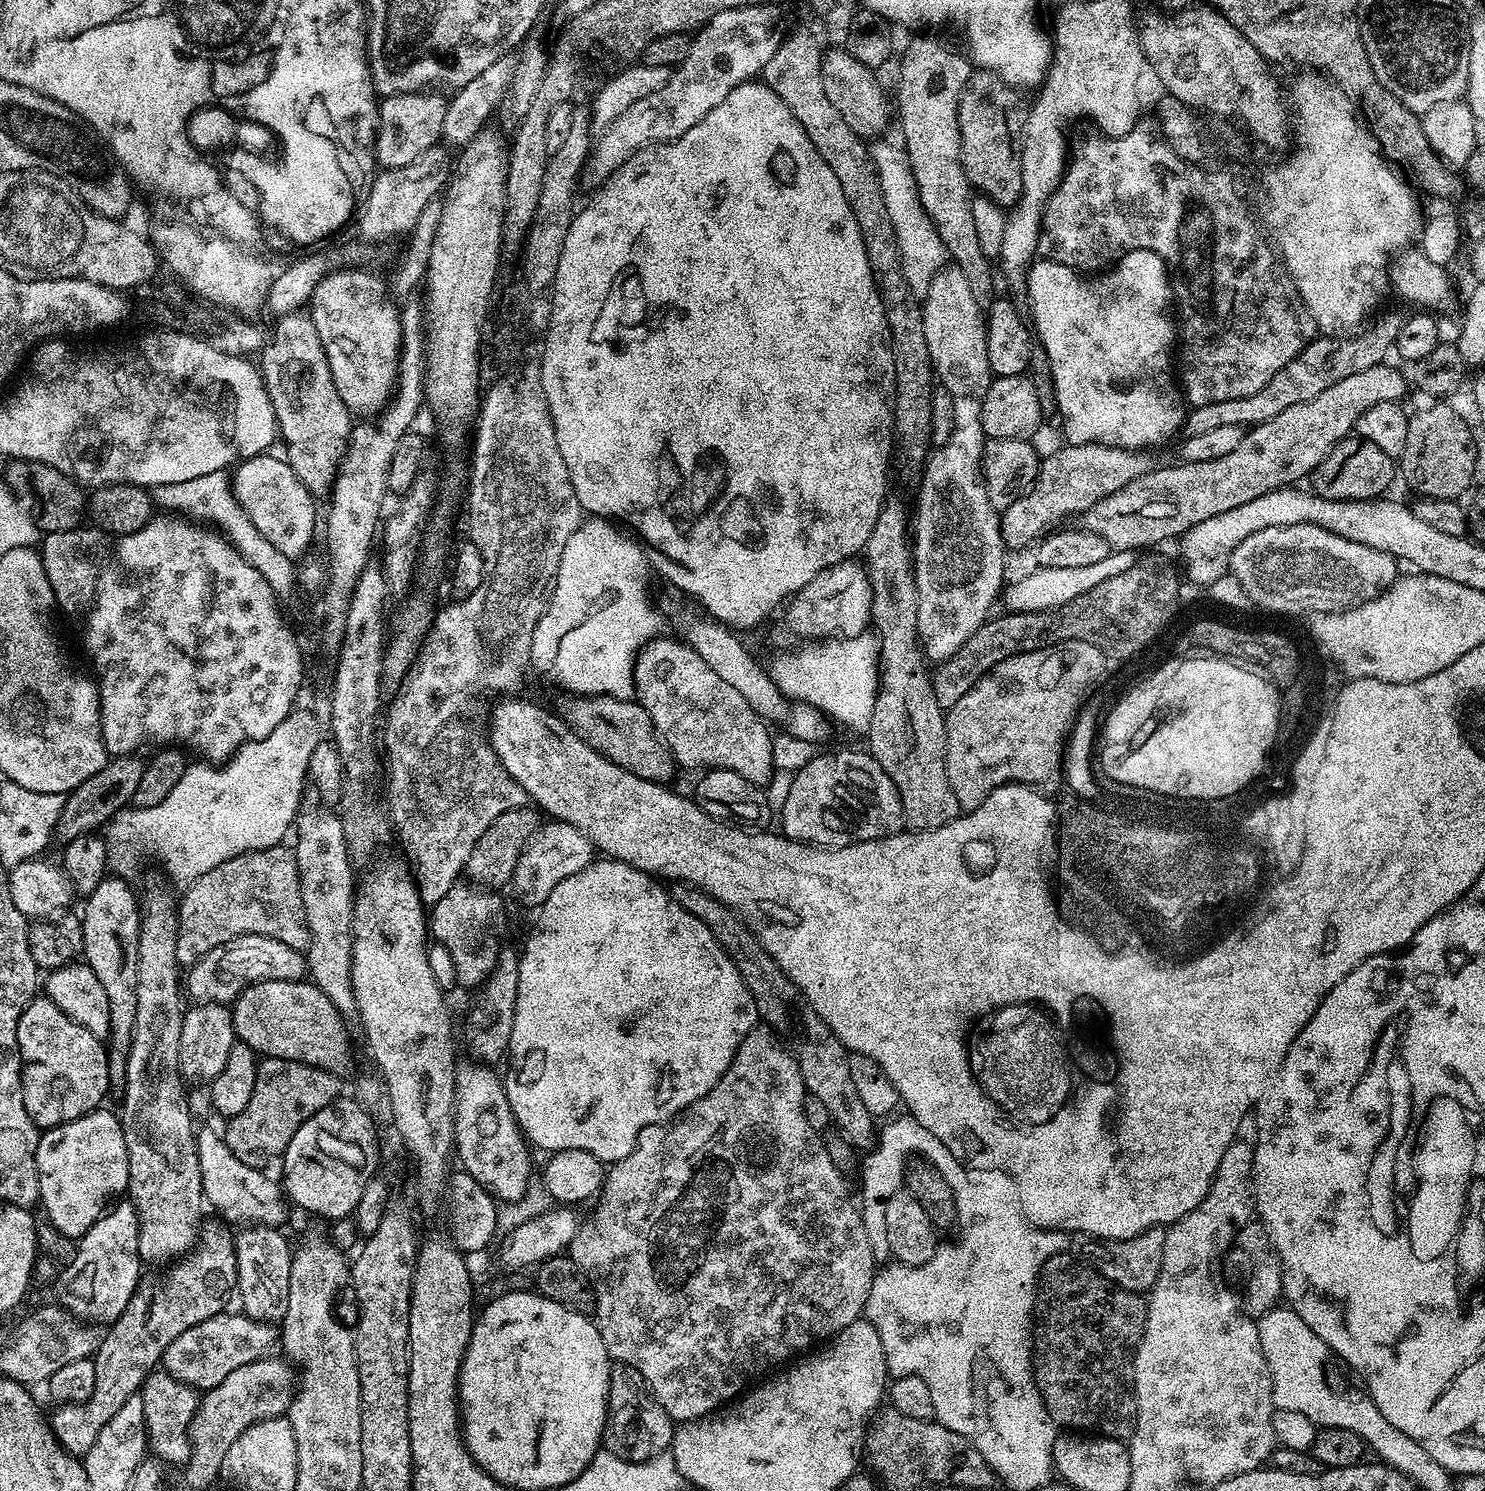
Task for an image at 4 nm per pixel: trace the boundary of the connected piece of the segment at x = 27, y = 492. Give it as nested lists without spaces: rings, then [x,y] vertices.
[[[12,460],[9,465],[2,476],[3,483],[7,484],[21,501],[30,505],[41,533],[74,530],[85,523],[86,492],[71,476],[60,472],[54,466],[42,464],[39,460]]]

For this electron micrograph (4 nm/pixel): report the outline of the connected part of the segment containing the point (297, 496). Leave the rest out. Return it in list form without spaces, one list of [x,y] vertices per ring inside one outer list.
[[[272,455],[252,456],[235,465],[230,476],[232,494],[250,522],[254,522],[258,534],[266,538],[266,542],[270,542],[277,550],[282,550],[282,554],[300,558],[311,546],[312,535],[316,532],[316,508],[312,505],[311,496],[313,493],[309,485],[288,465],[287,459]]]

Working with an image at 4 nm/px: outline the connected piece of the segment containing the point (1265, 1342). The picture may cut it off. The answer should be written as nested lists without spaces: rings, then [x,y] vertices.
[[[1275,1308],[1259,1317],[1255,1324],[1260,1354],[1269,1378],[1270,1402],[1274,1406],[1272,1408],[1296,1414],[1305,1423],[1319,1429],[1353,1429],[1355,1427],[1354,1410],[1351,1404],[1329,1388],[1324,1382],[1324,1374],[1319,1364],[1306,1352],[1302,1343],[1296,1342],[1295,1323],[1291,1321],[1289,1311]]]

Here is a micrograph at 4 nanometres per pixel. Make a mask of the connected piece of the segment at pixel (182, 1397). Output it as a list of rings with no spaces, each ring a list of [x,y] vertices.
[[[157,1370],[144,1380],[140,1395],[143,1398],[143,1416],[147,1424],[149,1451],[165,1465],[187,1464],[189,1454],[192,1453],[192,1444],[188,1438],[189,1424],[199,1404],[197,1391],[188,1384],[178,1382],[167,1372]]]

